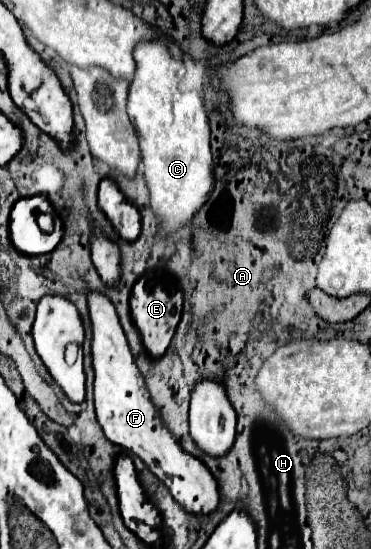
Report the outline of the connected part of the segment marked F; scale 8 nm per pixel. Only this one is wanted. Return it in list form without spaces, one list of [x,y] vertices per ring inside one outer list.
[[[98,292],[88,294],[92,320],[92,364],[94,364],[94,402],[96,416],[106,438],[128,452],[140,456],[146,466],[166,484],[174,500],[192,514],[208,514],[218,506],[218,484],[202,460],[184,452],[176,436],[162,422],[144,378],[134,364],[126,336],[118,322],[112,302]]]

